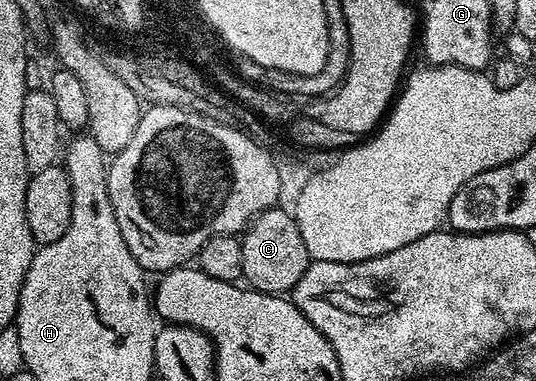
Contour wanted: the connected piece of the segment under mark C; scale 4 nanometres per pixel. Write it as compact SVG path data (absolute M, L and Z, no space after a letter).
M282 207L264 210L246 226L240 240L244 251L242 281L261 293L289 294L296 283L300 283L300 277L312 260L308 247L304 247L304 235L300 235L300 227L293 212L286 210L285 213Z

